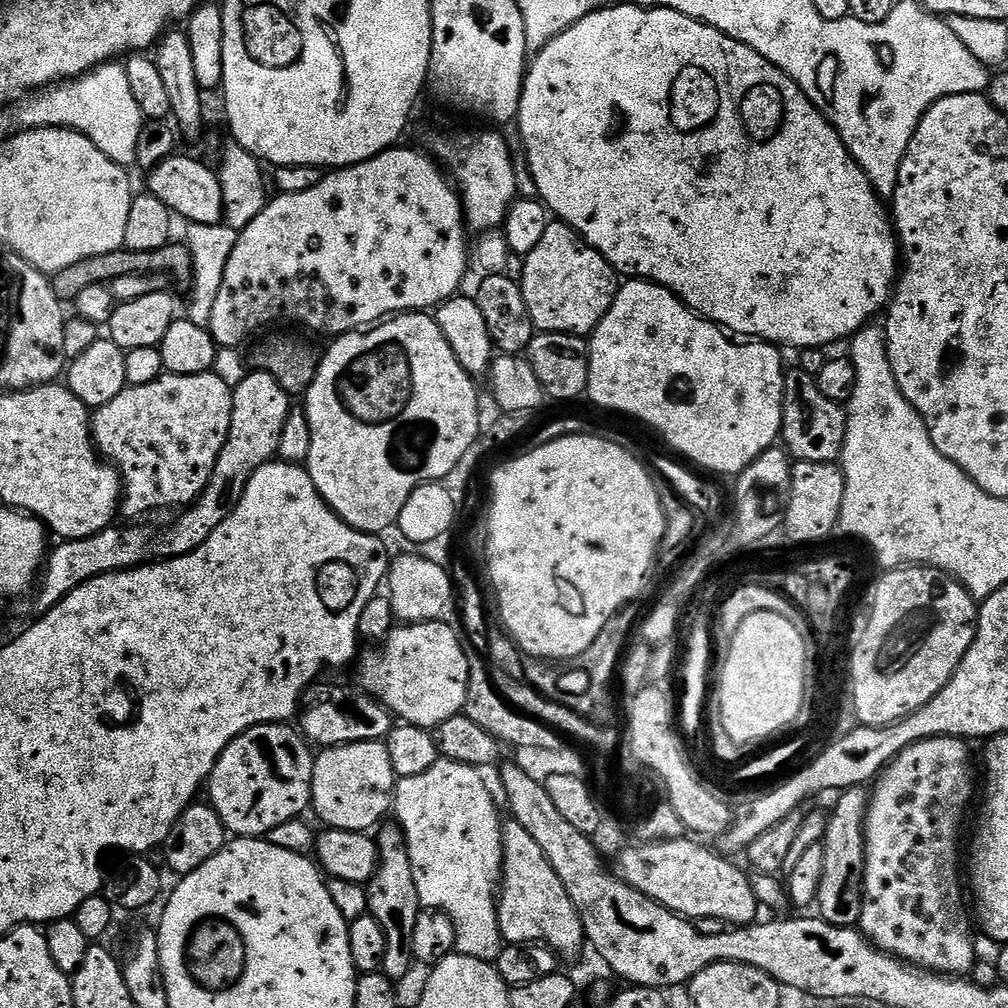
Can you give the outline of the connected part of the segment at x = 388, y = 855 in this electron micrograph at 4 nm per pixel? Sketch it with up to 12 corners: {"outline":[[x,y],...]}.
{"outline":[[404,833],[374,836],[380,865],[366,885],[385,934],[383,975],[414,967],[422,909]]}

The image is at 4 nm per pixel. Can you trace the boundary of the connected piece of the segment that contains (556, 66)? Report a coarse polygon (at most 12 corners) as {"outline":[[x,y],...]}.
{"outline":[[600,8],[531,57],[539,199],[621,277],[824,350],[894,221],[750,46]]}

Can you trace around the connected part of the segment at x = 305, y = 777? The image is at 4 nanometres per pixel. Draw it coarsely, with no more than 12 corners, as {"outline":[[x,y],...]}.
{"outline":[[256,724],[206,781],[229,833],[264,838],[312,803],[314,752]]}

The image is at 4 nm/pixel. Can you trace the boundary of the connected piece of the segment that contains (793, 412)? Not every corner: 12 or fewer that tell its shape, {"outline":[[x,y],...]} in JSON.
{"outline":[[784,377],[780,434],[793,461],[839,461],[848,413],[816,377]]}

